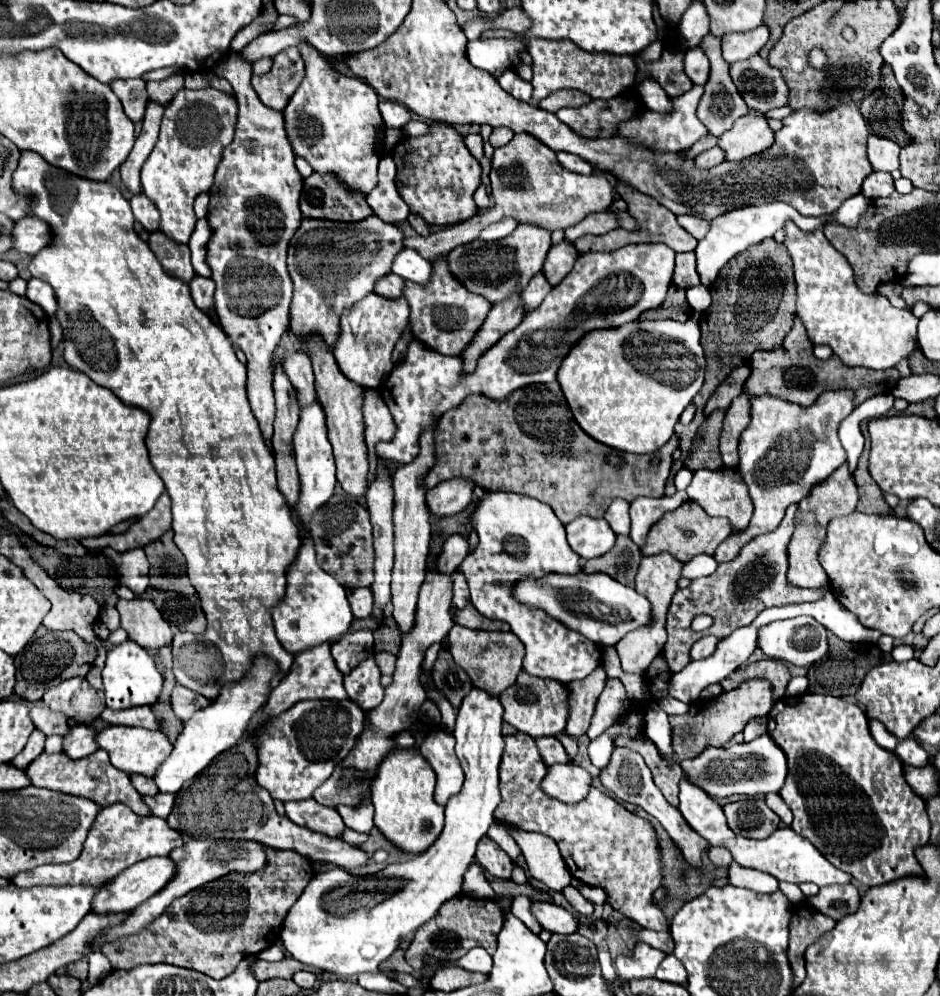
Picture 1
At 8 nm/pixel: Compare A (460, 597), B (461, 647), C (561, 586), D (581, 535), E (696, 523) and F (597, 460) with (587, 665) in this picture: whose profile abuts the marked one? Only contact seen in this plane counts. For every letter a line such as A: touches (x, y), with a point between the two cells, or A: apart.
A: touches (466, 584)
B: touches (522, 645)
C: touches (546, 612)
D: touches (570, 545)
E: apart
F: touches (530, 497)

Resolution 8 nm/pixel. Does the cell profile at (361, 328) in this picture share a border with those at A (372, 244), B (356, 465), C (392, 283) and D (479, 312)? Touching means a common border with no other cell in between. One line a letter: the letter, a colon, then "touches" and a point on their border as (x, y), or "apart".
A: touches (343, 313)
B: touches (343, 373)
C: touches (387, 297)
D: touches (408, 306)

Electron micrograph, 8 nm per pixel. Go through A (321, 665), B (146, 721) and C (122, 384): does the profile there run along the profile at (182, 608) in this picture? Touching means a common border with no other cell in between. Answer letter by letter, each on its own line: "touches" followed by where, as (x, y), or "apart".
A: apart
B: apart
C: touches (203, 613)

